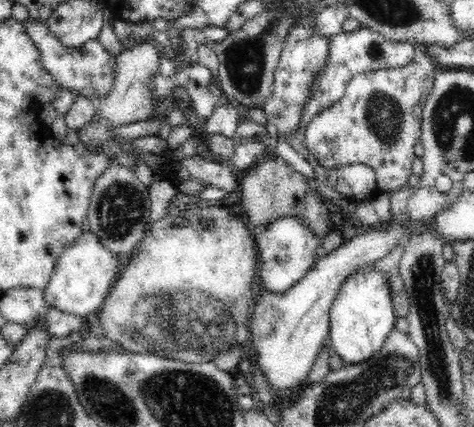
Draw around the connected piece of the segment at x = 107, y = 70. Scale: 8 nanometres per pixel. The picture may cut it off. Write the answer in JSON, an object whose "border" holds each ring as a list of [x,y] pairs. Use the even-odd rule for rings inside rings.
{"border":[[[28,18],[22,24],[25,26],[27,35],[33,39],[37,50],[39,50],[43,65],[53,76],[53,80],[61,86],[61,89],[79,92],[77,97],[85,96],[95,103],[110,94],[116,76],[114,72],[116,65],[114,64],[117,63],[117,56],[107,52],[99,39],[88,40],[80,48],[65,48],[62,42],[49,30],[44,20]]]}

